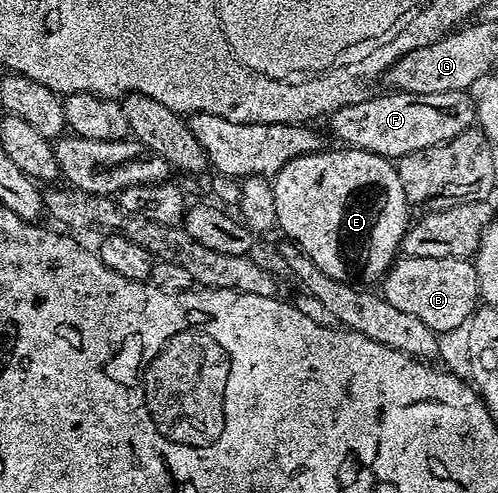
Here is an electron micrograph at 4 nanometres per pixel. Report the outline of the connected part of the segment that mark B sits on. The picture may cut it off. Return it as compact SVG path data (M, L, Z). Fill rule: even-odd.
M401 256L383 275L383 285L382 296L393 307L406 311L406 315L414 315L414 319L422 319L422 323L437 335L448 333L460 324L461 328L476 312L481 300L476 265L463 257L418 259Z

